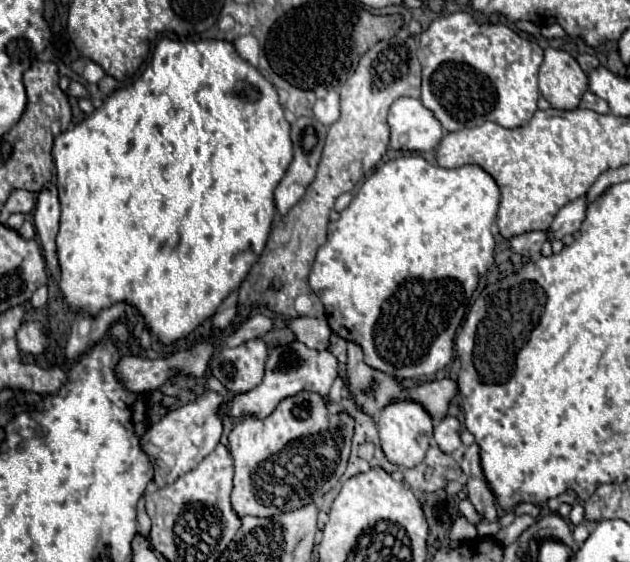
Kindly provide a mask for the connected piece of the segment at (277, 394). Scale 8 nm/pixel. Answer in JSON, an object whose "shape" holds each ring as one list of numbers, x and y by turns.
{"shape":[[293,341,291,345,283,345,283,347,275,347,269,351,269,359,265,365,265,381,251,389,249,393,241,393,237,395,233,401,227,401,221,407,221,413,229,413,233,417,239,415,255,415,255,417,267,417,281,399,291,397,303,389,309,391,317,391,319,395,327,397,331,383,335,379,335,375,339,373,339,365,337,365,337,357,331,351,317,351,317,349,309,349,307,345,303,345,301,341]]}

